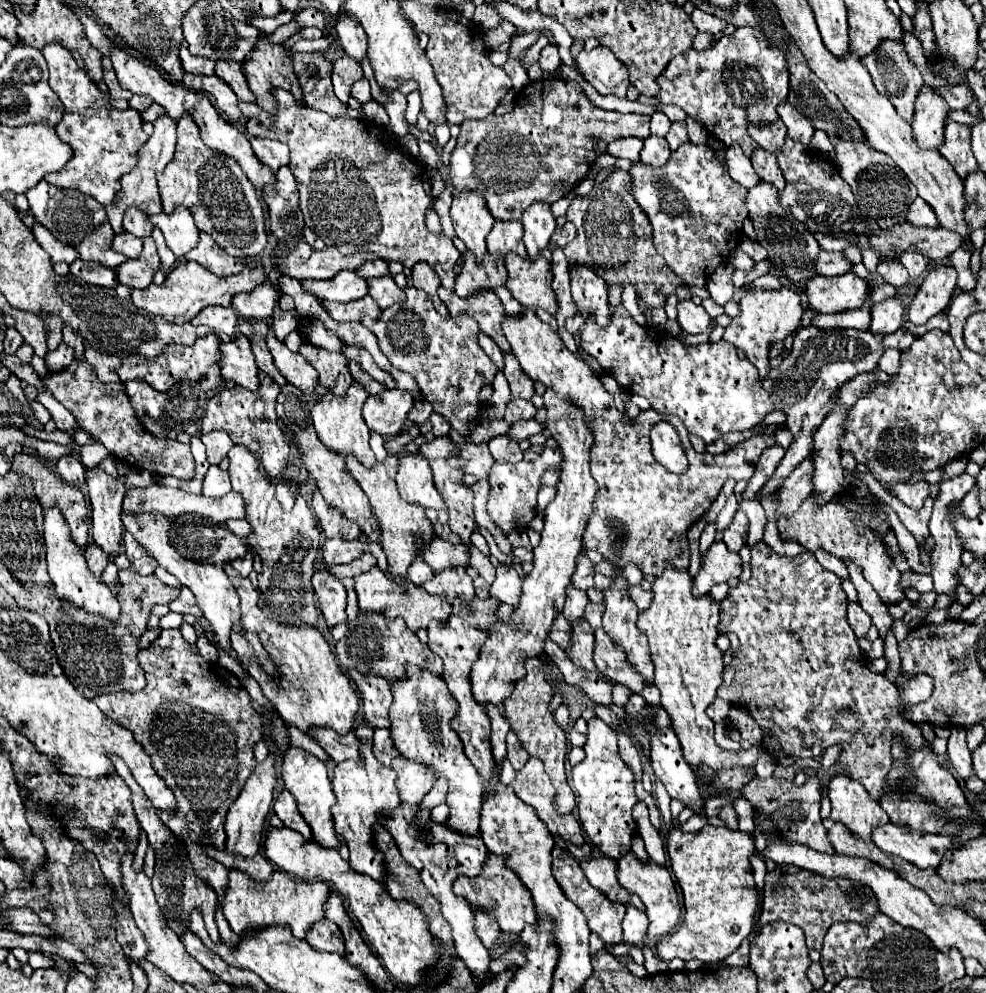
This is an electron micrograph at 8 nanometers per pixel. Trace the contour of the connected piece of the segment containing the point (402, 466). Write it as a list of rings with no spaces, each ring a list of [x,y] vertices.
[[[409,452],[399,460],[397,488],[403,500],[419,504],[423,508],[441,510],[445,502],[433,484],[429,462],[419,452]]]

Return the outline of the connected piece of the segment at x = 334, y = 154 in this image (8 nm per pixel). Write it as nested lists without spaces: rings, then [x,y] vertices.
[[[275,88],[273,96],[277,100],[277,116],[267,116],[263,122],[259,118],[249,118],[247,134],[273,138],[285,142],[291,148],[289,168],[297,182],[299,208],[303,212],[305,226],[311,228],[327,246],[335,246],[341,254],[347,256],[357,252],[373,252],[385,262],[395,260],[407,268],[411,268],[413,262],[423,260],[437,272],[443,287],[453,290],[453,266],[457,264],[461,254],[453,246],[451,238],[447,238],[445,234],[431,234],[427,230],[425,216],[427,210],[433,206],[433,198],[423,188],[422,174],[426,170],[401,148],[397,136],[365,118],[357,120],[347,114],[333,118],[325,112],[313,110],[303,100],[297,100],[291,92],[285,92],[281,88]]]

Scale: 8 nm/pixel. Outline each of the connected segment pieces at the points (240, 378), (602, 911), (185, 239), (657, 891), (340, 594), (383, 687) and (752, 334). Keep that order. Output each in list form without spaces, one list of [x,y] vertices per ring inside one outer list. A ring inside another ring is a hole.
[[[237,334],[229,342],[221,342],[221,376],[227,380],[233,380],[235,384],[247,388],[247,390],[257,390],[259,386],[259,370],[255,366],[255,358],[251,352],[251,344],[245,336]]]
[[[559,846],[553,848],[553,876],[555,876],[557,884],[561,886],[561,890],[565,892],[565,896],[567,896],[571,902],[575,902],[575,904],[583,910],[591,932],[595,932],[597,936],[601,936],[607,946],[619,944],[619,942],[623,940],[621,920],[623,920],[623,916],[625,916],[625,906],[623,906],[623,904],[617,904],[617,902],[613,902],[613,900],[609,902],[609,898],[607,898],[605,894],[597,892],[597,888],[593,888],[593,886],[589,884],[589,880],[585,878],[583,870],[579,868],[579,862],[577,862],[567,850],[563,850],[563,848],[559,848]]]
[[[177,206],[171,214],[159,212],[151,216],[151,222],[161,228],[167,246],[175,252],[177,260],[183,260],[183,256],[197,246],[199,230],[193,222],[193,214],[189,212],[189,208]]]
[[[627,852],[625,856],[621,856],[617,860],[617,880],[623,888],[627,888],[629,892],[637,894],[643,900],[645,912],[649,916],[649,930],[647,930],[649,938],[667,936],[677,926],[681,908],[679,908],[679,902],[677,902],[677,892],[675,892],[673,880],[671,880],[669,870],[665,866],[661,866],[653,860],[641,862],[633,852]]]
[[[319,568],[313,578],[311,578],[313,590],[317,592],[317,600],[319,600],[319,608],[321,614],[327,622],[329,628],[341,624],[347,620],[345,614],[345,588],[341,584],[341,580],[333,578],[329,572],[325,572],[323,568]]]
[[[349,670],[349,676],[357,684],[363,700],[363,710],[365,710],[365,720],[373,728],[389,728],[389,706],[393,702],[389,682],[377,674],[361,674],[357,670]]]
[[[785,286],[779,290],[749,290],[749,294],[741,298],[739,318],[733,318],[725,328],[723,340],[743,350],[747,360],[759,370],[759,376],[765,378],[769,370],[769,342],[783,342],[783,338],[801,324],[803,312],[805,310],[801,306],[801,296]]]

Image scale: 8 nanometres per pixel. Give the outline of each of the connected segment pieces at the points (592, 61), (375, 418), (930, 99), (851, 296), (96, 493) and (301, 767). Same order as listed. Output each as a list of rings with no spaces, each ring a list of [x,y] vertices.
[[[607,46],[583,50],[575,60],[585,74],[585,80],[599,94],[613,94],[613,96],[625,98],[625,92],[629,86],[627,68],[623,62],[615,58],[615,54]]]
[[[383,390],[365,400],[363,418],[367,426],[381,436],[397,436],[403,430],[403,422],[409,418],[413,402],[411,392],[407,390]]]
[[[923,84],[917,100],[915,100],[915,116],[913,116],[913,138],[921,148],[939,148],[943,144],[943,126],[945,116],[949,112],[947,102],[933,92],[927,84]]]
[[[847,272],[837,278],[815,276],[807,282],[807,306],[817,314],[837,314],[851,308],[859,308],[869,292],[867,280]]]
[[[99,466],[85,470],[85,482],[91,500],[93,542],[111,556],[115,556],[121,550],[121,502],[127,492],[127,486]]]
[[[289,748],[287,754],[285,754],[285,760],[283,760],[283,782],[285,782],[285,788],[295,796],[297,800],[297,806],[299,806],[299,812],[301,816],[305,818],[305,822],[309,822],[309,828],[311,828],[311,834],[313,834],[313,840],[317,844],[323,844],[327,848],[335,848],[341,852],[341,856],[347,860],[349,858],[349,850],[347,850],[347,844],[343,838],[337,836],[335,828],[333,828],[333,816],[331,816],[331,806],[335,804],[335,794],[333,794],[333,788],[331,788],[331,780],[329,780],[329,774],[327,774],[327,768],[321,760],[317,760],[313,754],[301,750],[301,748]]]

